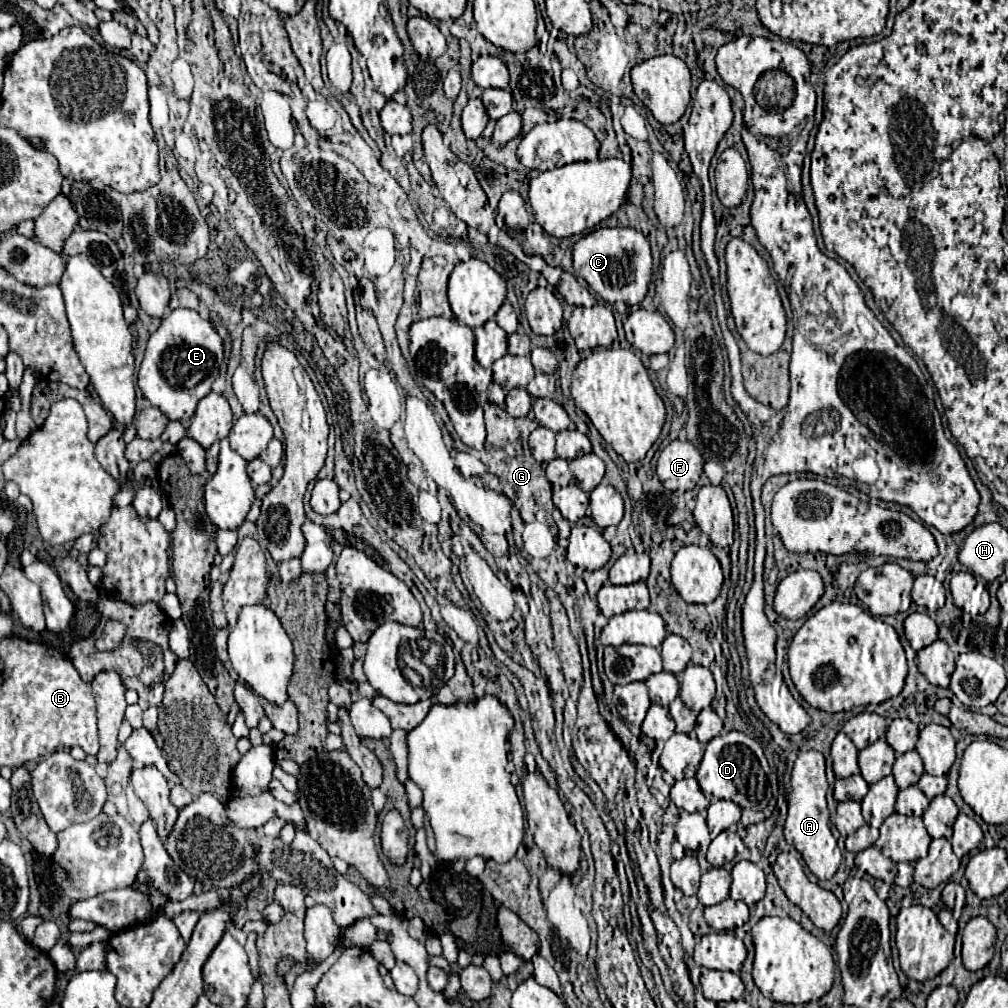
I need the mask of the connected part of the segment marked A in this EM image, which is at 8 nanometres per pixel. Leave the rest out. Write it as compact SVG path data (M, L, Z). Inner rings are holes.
M806 751L798 755L792 769L792 793L787 796L788 813L784 825L786 841L796 847L796 851L804 857L808 869L818 879L830 879L842 861L842 851L838 849L837 839L832 833L830 813L826 805L828 781L825 770L825 757L820 751Z

